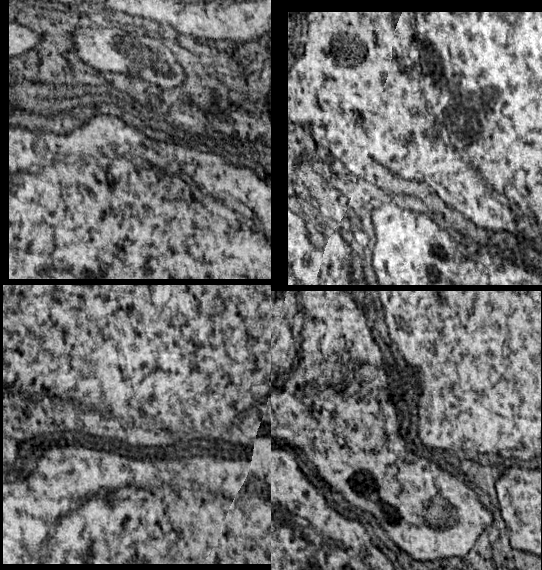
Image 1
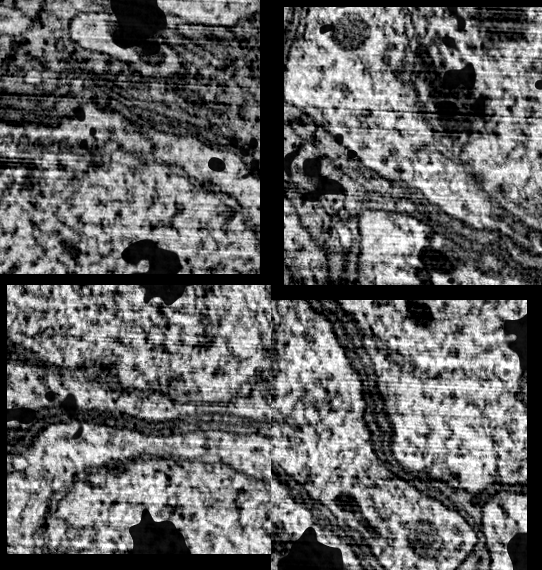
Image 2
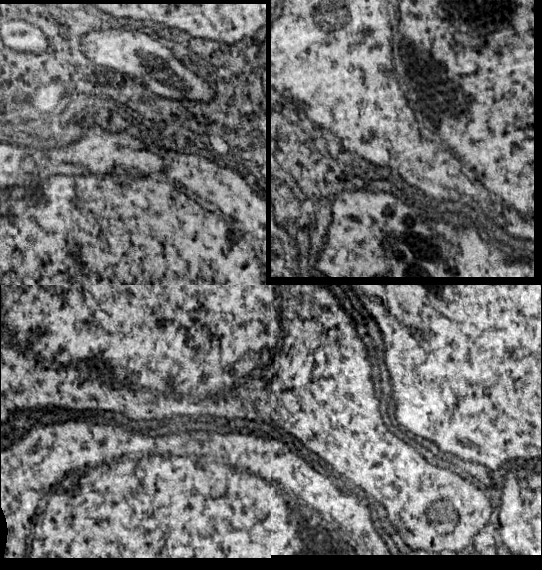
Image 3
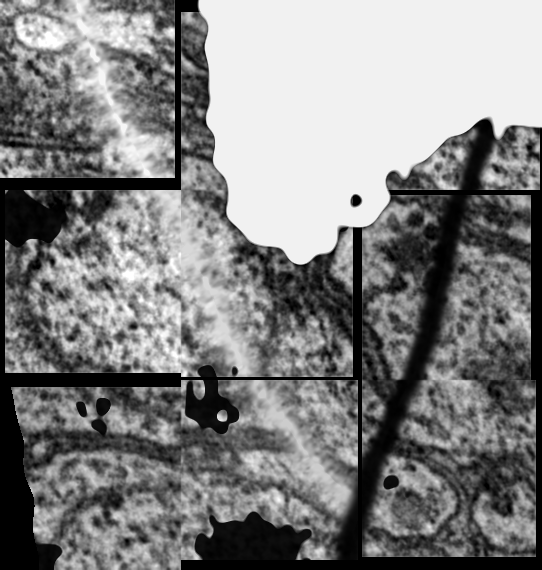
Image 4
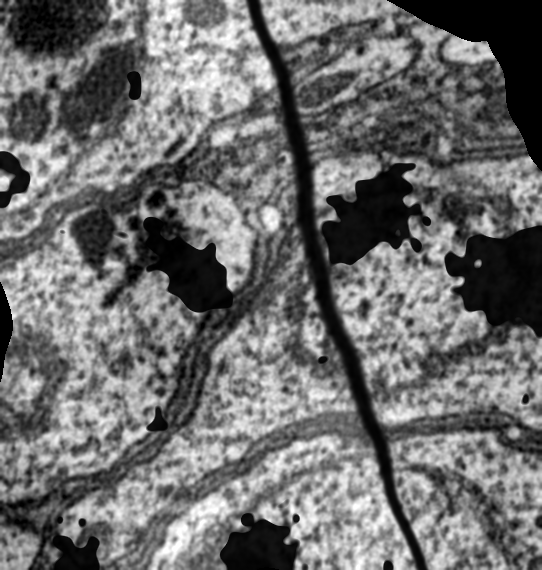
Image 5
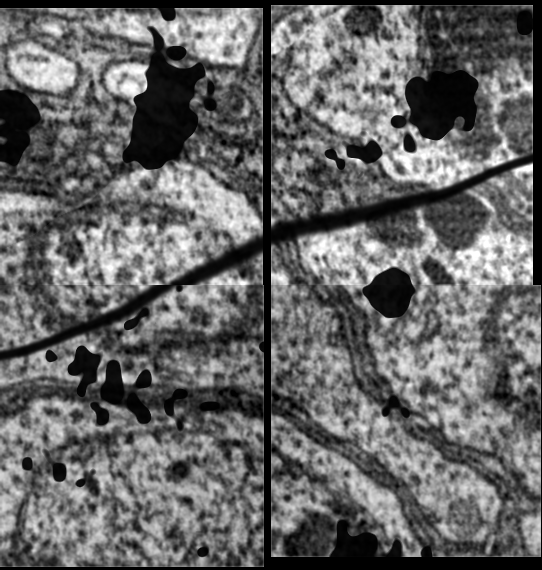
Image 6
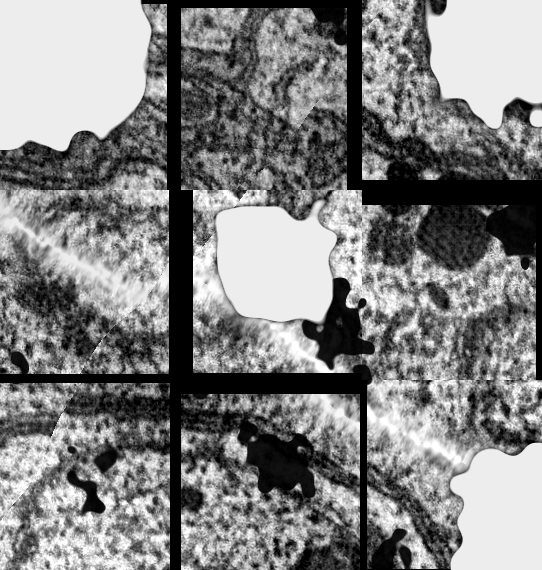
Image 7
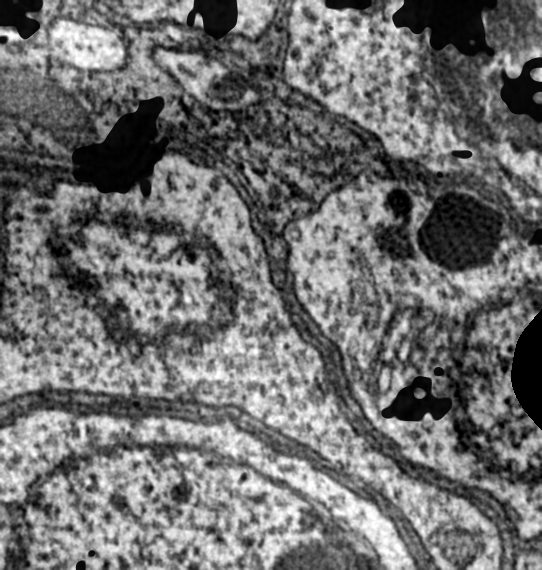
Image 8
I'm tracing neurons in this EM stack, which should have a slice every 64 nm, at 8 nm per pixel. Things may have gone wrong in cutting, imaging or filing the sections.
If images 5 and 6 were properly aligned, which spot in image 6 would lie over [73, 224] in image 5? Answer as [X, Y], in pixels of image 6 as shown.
[476, 210]

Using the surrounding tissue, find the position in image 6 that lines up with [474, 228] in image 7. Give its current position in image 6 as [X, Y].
[477, 212]

